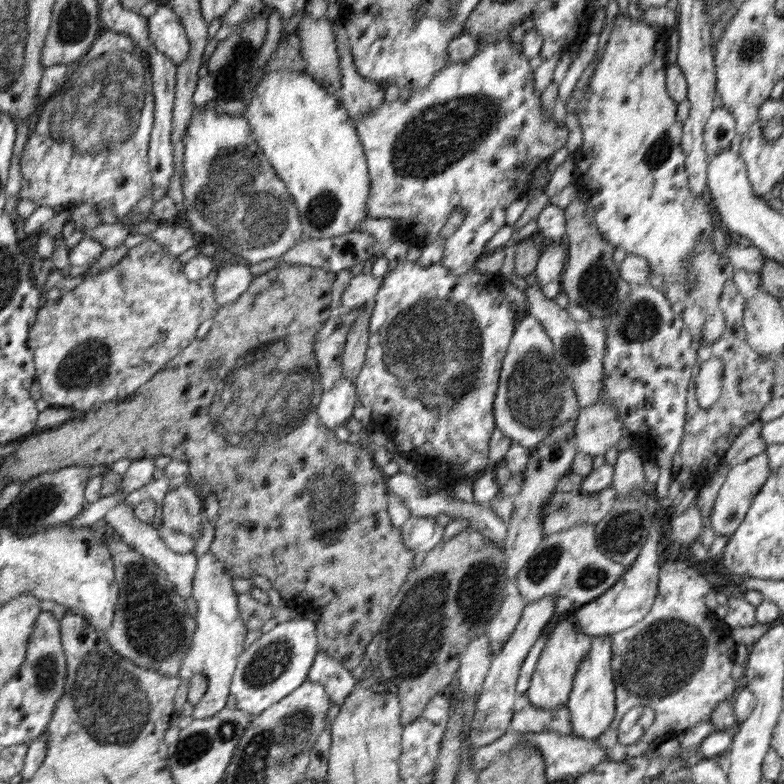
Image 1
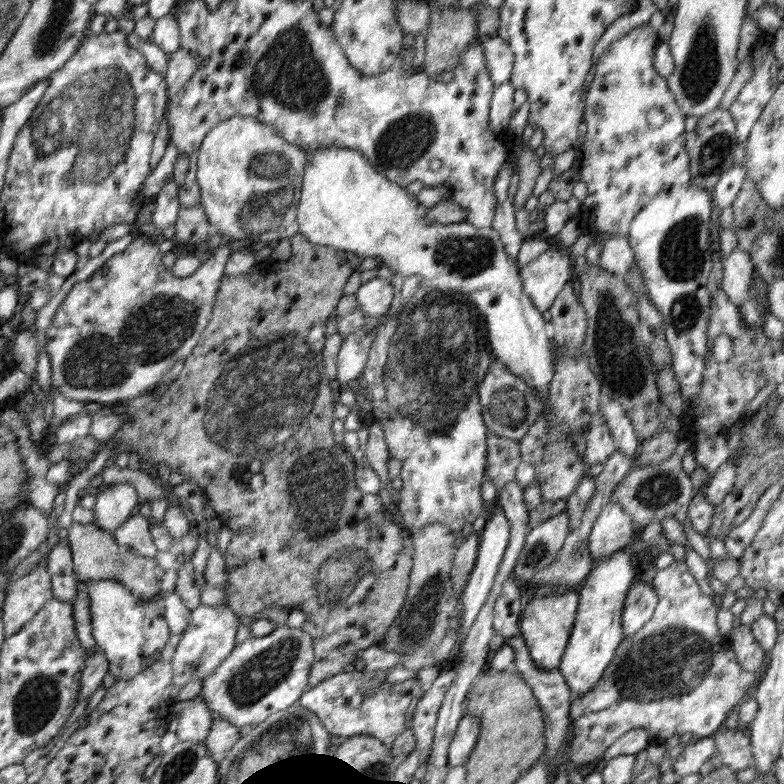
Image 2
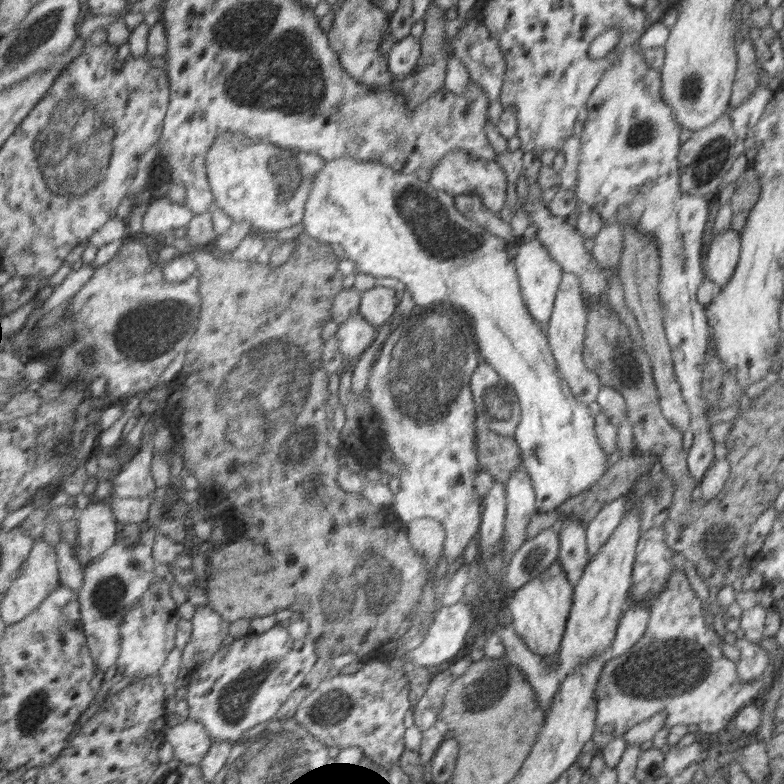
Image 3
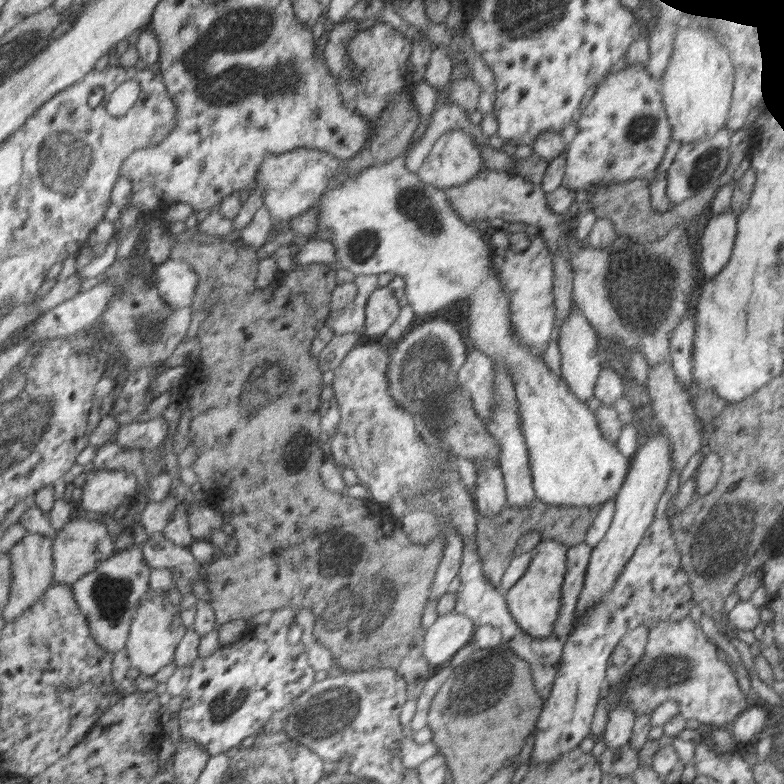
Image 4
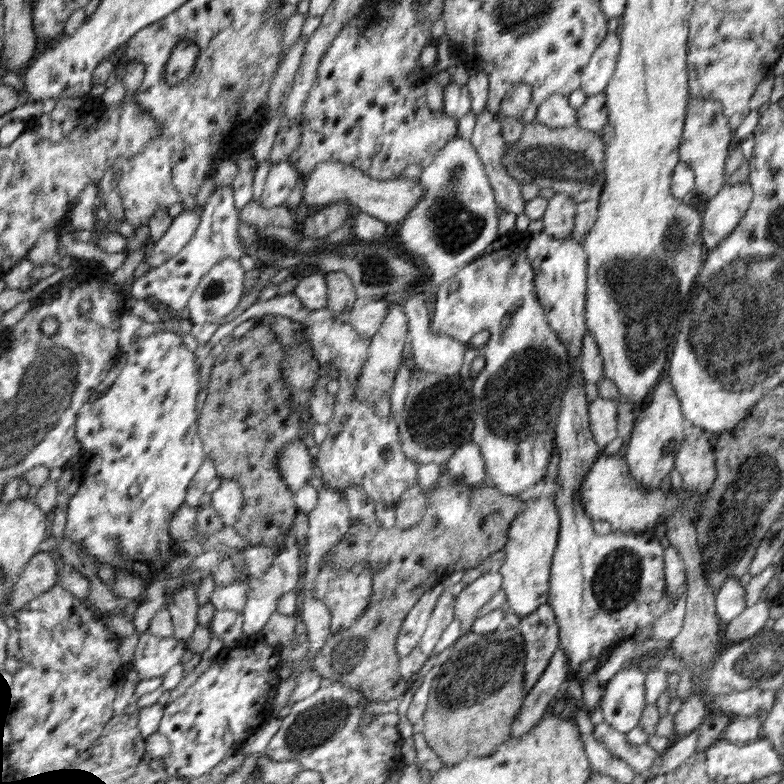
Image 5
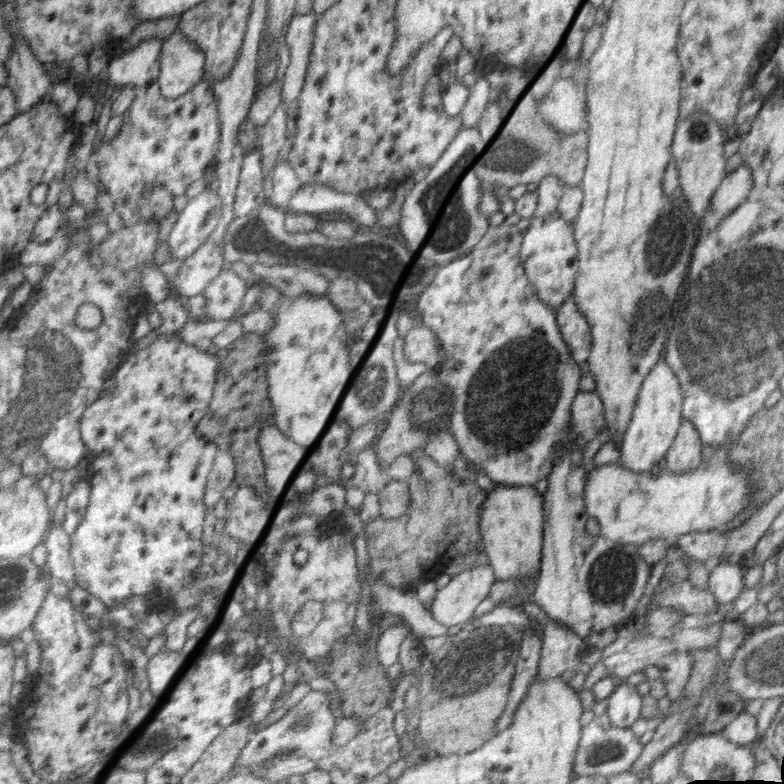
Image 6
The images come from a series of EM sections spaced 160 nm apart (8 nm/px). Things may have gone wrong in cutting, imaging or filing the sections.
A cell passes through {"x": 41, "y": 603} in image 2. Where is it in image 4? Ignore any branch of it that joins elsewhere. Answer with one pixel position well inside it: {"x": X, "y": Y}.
{"x": 32, "y": 559}

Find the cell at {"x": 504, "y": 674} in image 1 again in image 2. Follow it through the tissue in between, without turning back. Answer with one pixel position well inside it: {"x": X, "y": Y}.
{"x": 467, "y": 738}

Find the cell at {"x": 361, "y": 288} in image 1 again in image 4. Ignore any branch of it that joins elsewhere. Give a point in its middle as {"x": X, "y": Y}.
{"x": 382, "y": 309}

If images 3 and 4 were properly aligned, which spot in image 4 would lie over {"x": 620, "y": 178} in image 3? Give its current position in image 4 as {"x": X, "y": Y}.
{"x": 620, "y": 178}

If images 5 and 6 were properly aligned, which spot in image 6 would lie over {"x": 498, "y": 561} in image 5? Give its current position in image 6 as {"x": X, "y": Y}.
{"x": 491, "y": 556}

